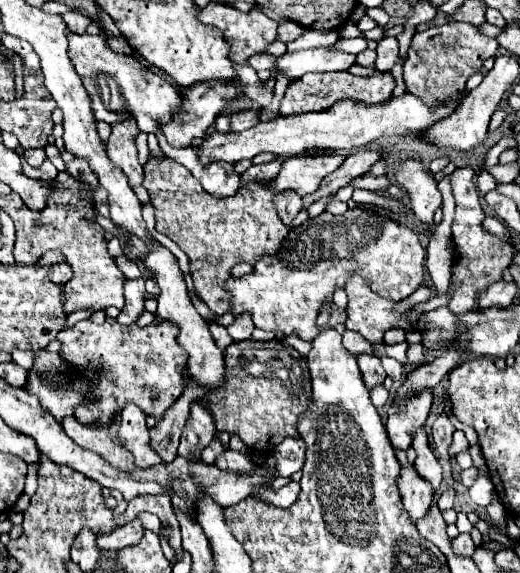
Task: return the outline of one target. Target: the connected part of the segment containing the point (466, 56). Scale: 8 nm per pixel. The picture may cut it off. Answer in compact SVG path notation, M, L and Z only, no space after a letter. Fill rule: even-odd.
M455 22L431 28L413 36L407 60L403 64L403 80L413 94L423 96L427 104L435 104L449 96L455 98L461 90L465 90L467 78L471 74L477 74L483 68L483 62L487 58L495 58L497 52L499 52L497 40L481 34L477 26ZM443 46L449 46L449 50L443 50Z

